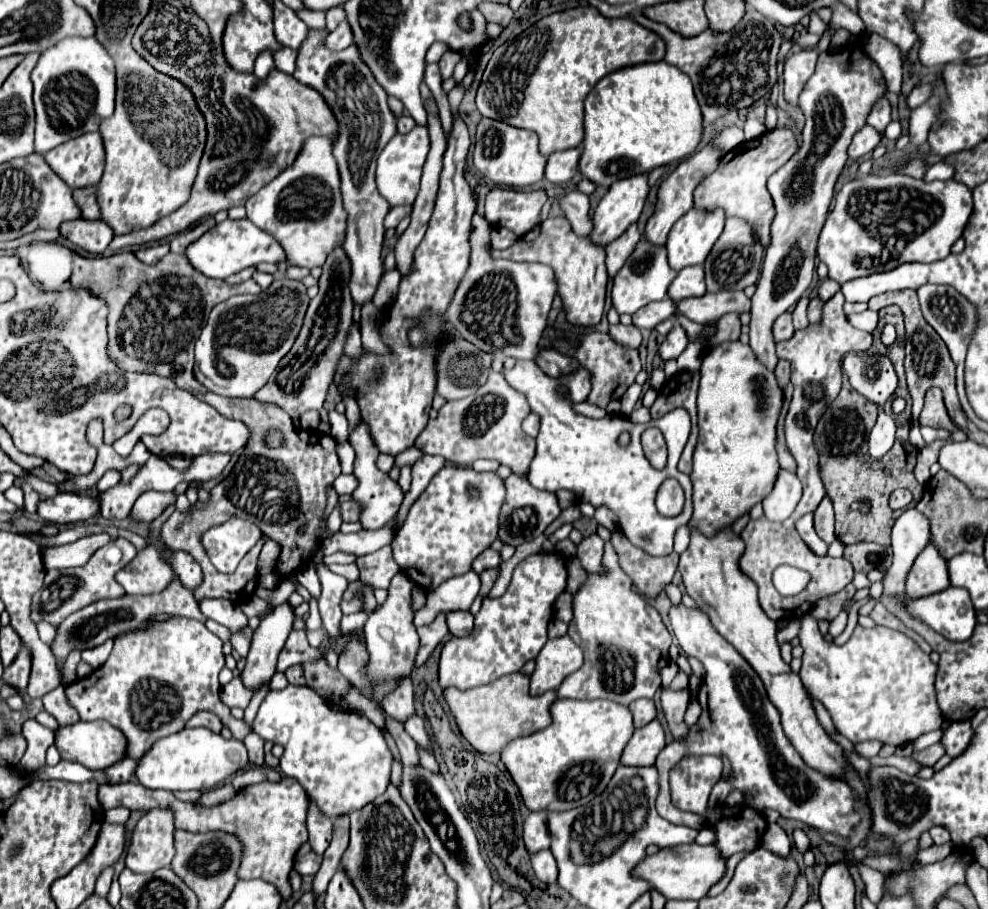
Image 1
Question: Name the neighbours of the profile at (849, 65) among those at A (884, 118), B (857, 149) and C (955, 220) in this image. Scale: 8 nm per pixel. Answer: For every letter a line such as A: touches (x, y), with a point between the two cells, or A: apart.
A: touches (872, 106)
B: touches (851, 140)
C: touches (819, 234)

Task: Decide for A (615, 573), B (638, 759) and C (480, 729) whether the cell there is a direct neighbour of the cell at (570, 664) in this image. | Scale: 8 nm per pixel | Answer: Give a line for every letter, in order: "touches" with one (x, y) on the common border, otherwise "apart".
A: touches (580, 666)
B: apart
C: touches (537, 695)

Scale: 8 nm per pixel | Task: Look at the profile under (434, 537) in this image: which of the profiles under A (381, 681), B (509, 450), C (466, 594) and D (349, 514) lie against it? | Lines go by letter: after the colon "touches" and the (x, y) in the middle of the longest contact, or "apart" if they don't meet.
A: touches (409, 577)
B: touches (458, 465)
C: touches (448, 580)
D: apart

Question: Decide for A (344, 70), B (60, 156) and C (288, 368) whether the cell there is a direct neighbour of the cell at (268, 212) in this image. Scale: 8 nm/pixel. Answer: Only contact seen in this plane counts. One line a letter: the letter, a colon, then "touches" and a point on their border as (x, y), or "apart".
A: touches (340, 191)
B: apart
C: touches (330, 254)

